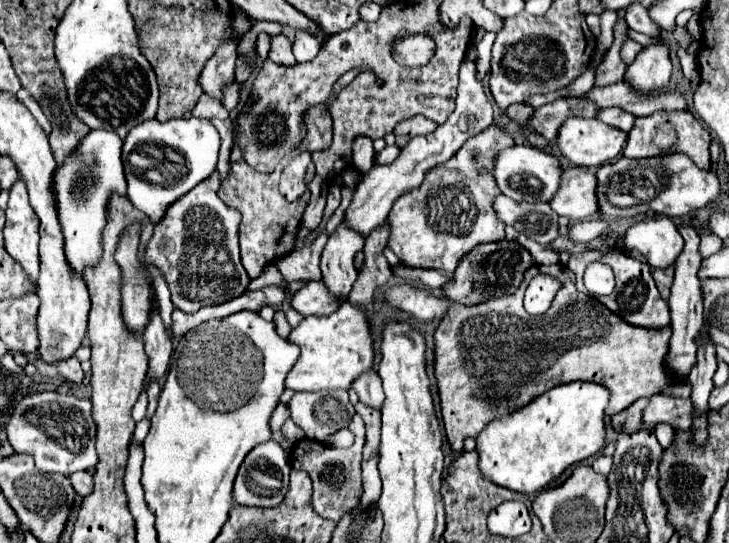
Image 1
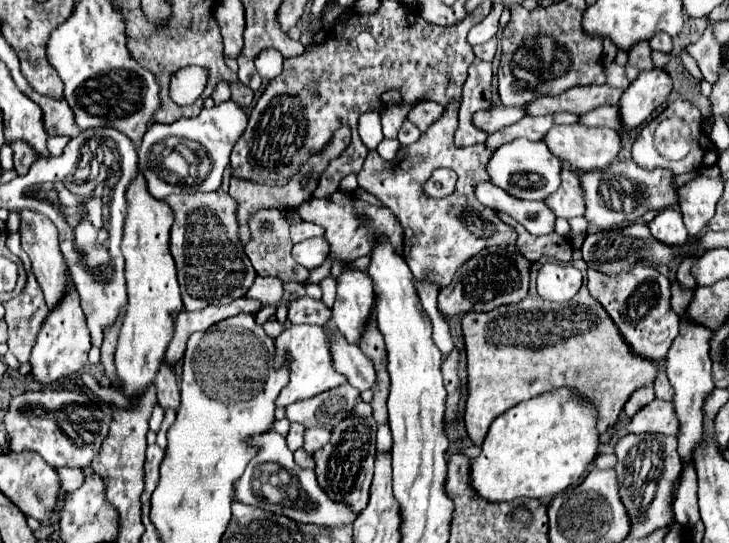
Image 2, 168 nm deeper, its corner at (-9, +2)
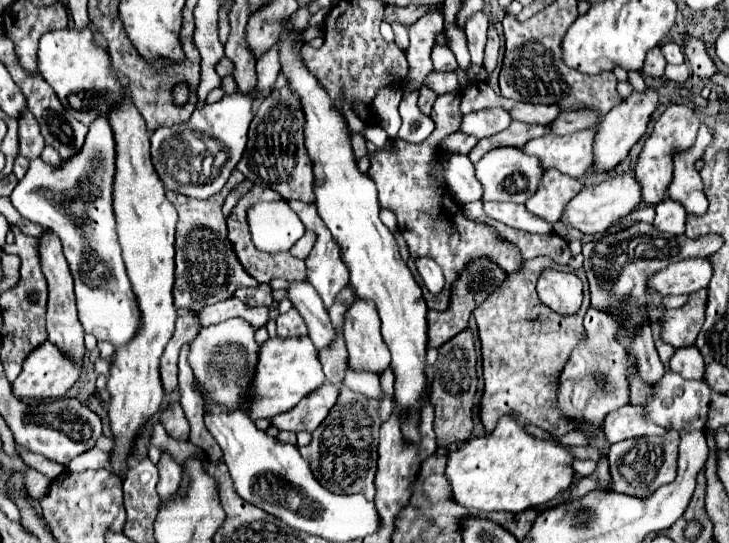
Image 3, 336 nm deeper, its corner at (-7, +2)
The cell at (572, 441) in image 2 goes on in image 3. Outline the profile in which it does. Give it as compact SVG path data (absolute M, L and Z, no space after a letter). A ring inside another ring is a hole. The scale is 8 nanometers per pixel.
M503 416L497 428L491 434L469 438L467 442L459 444L457 450L447 454L445 476L451 486L451 500L465 506L467 510L477 512L523 512L527 508L535 508L541 504L551 502L557 494L565 492L573 484L573 456L553 440L539 440L525 432L509 416Z

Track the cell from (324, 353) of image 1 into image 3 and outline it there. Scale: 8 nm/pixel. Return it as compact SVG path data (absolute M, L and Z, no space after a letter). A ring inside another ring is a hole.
M309 336L301 338L269 338L259 346L259 358L255 366L255 378L249 386L249 392L243 402L243 412L257 418L273 418L281 412L291 410L301 398L317 390L325 380L325 374L317 360L317 348Z

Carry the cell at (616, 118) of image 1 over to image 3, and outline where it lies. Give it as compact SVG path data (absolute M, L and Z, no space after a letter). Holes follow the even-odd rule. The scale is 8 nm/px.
M579 110L579 112L561 112L551 124L551 134L563 136L563 134L571 134L577 130L585 130L585 128L595 128L599 122L599 114L593 110Z

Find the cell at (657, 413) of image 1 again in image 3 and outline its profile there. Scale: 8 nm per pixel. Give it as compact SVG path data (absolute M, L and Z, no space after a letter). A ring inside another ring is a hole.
M625 404L625 406L613 410L605 416L603 432L605 432L605 438L611 444L615 444L615 442L621 442L621 440L627 440L627 438L663 434L665 428L659 428L655 424L647 424L643 420L643 414L641 414L639 406Z

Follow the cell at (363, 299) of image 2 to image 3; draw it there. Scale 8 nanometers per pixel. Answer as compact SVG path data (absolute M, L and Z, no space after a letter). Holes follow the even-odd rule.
M359 300L345 314L345 342L349 350L349 368L381 376L391 362L387 344L381 338L379 316L371 302Z

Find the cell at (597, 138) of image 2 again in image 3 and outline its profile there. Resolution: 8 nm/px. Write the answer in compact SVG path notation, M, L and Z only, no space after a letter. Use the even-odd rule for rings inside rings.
M587 128L569 136L541 136L523 146L525 154L537 156L541 166L557 168L571 178L581 178L593 164L595 130Z

